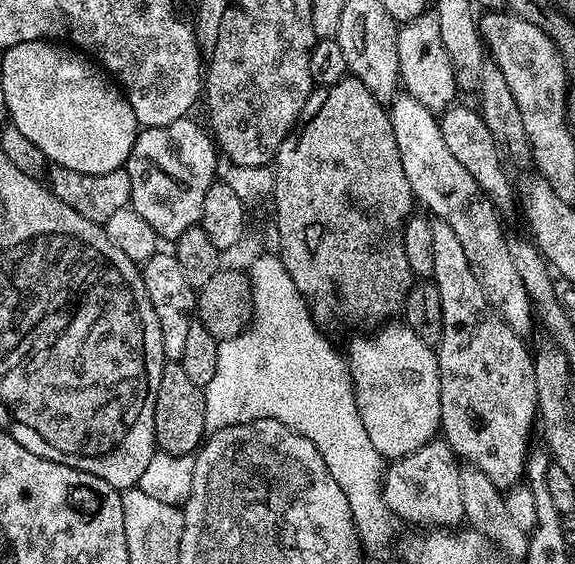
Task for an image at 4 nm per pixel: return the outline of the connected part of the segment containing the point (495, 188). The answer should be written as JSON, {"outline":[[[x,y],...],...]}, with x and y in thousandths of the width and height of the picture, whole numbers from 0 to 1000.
{"outline":[[[788,184],[763,204],[769,248],[776,248],[776,262],[783,262],[797,291],[803,291],[803,298],[810,298],[817,312],[824,312],[831,333],[838,333],[838,340],[852,353],[864,374],[882,383],[890,371],[899,371],[901,344],[894,326],[890,333],[882,305],[877,303],[877,287],[870,282],[873,264],[852,241],[852,227],[845,227],[845,213],[838,213],[833,193],[821,190],[819,195],[814,188],[800,186]]]}

